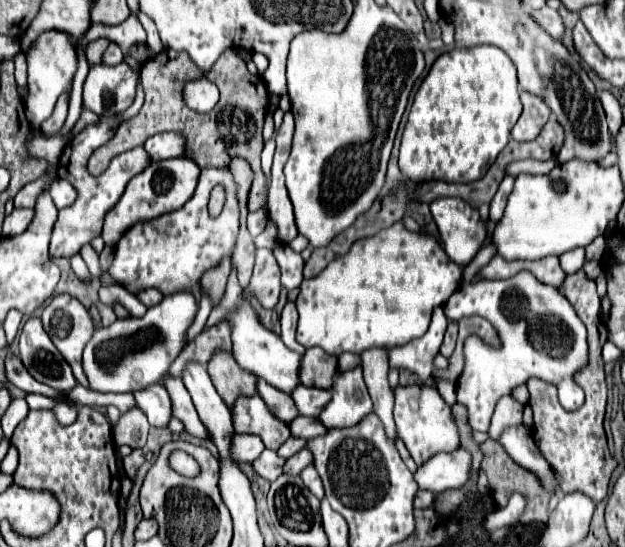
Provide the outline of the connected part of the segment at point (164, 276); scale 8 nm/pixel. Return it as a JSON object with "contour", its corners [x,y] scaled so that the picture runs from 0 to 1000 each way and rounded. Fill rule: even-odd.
{"contour":[[[323,309],[317,324],[317,342],[304,367],[285,386],[262,389],[237,408],[211,411],[195,437],[186,444],[182,481],[173,492],[173,503],[202,521],[205,532],[218,536],[224,528],[250,525],[262,539],[304,532],[320,547],[320,506],[330,492],[342,488],[358,466],[371,466],[371,452],[381,430],[381,367],[378,367],[378,338],[371,331],[371,316],[365,309]],[[355,338],[362,349],[362,367],[355,389],[339,400],[333,393],[330,371],[336,349]]]}

